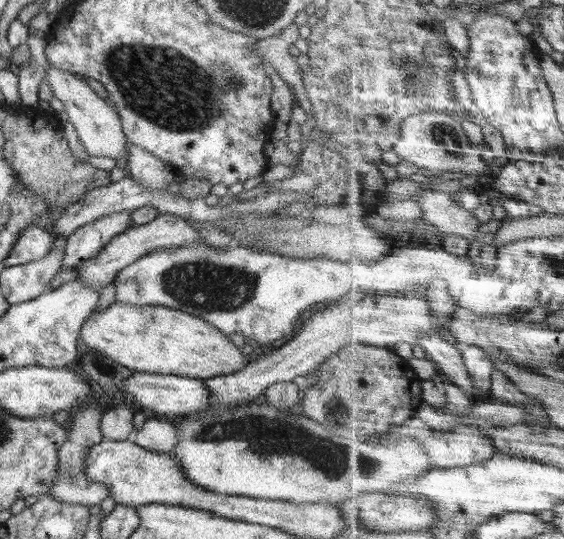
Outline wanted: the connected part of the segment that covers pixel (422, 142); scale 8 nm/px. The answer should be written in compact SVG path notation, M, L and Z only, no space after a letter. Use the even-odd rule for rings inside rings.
M426 113L416 115L402 125L403 136L396 145L396 153L400 155L402 163L412 161L418 168L432 169L432 171L456 171L458 177L472 177L480 175L488 169L484 155L474 149L472 141L466 136L462 123L446 113Z

